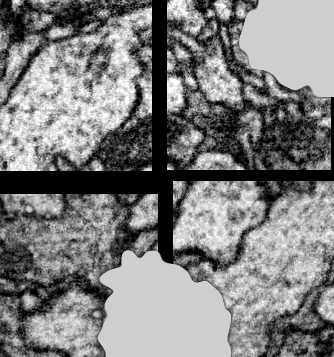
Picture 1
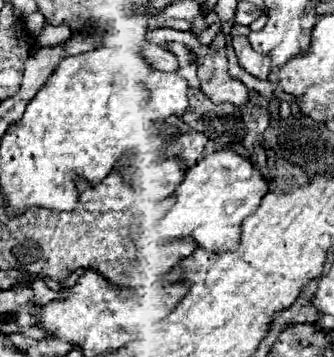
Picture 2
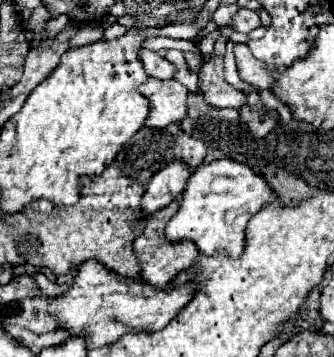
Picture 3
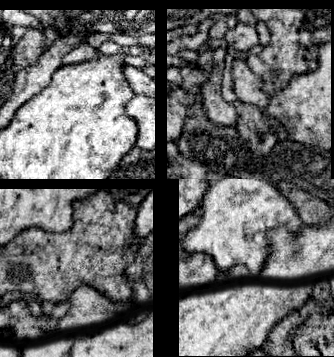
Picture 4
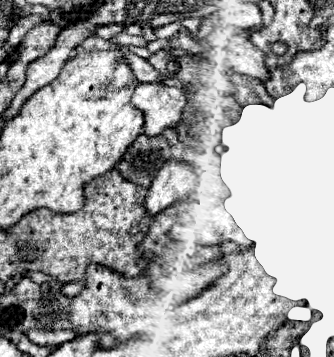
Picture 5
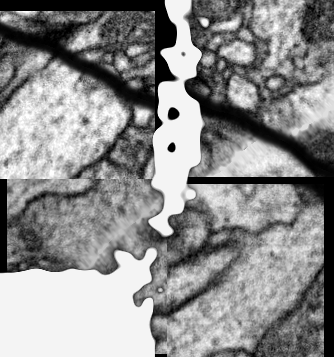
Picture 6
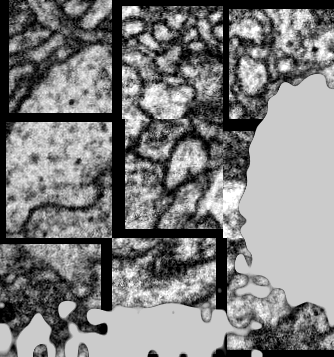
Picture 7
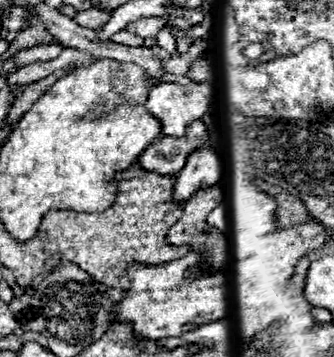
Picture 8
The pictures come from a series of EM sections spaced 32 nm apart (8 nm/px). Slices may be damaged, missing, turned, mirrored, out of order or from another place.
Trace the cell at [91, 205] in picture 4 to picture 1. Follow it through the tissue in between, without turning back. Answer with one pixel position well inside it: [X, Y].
[87, 241]

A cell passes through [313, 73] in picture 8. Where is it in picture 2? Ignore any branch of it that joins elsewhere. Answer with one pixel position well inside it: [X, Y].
[327, 80]

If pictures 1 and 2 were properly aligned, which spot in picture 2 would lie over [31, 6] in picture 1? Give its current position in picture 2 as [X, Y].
[46, 21]

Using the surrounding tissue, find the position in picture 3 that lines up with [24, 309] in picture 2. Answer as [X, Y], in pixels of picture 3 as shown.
[24, 302]

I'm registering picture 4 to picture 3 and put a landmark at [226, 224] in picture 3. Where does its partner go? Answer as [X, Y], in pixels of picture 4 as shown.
[242, 239]

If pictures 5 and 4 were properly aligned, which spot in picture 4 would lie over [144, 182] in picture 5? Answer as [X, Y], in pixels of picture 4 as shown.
[136, 200]

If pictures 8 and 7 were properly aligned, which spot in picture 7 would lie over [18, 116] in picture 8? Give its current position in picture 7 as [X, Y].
[17, 102]

